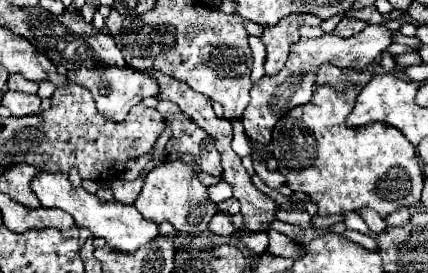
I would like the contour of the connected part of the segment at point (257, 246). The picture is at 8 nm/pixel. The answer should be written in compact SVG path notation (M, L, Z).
M252 233L252 235L242 235L238 237L238 241L242 241L248 249L252 249L254 253L262 255L268 249L268 233Z

